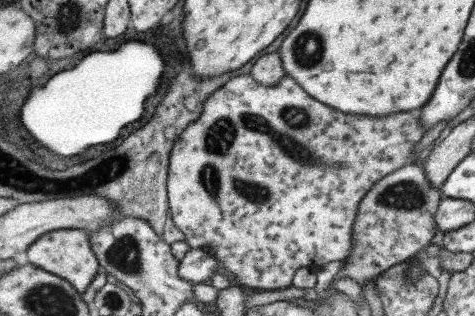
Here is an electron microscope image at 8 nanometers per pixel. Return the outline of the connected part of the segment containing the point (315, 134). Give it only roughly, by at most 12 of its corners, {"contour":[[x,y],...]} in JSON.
{"contour":[[235,76],[180,132],[167,208],[237,286],[346,258],[417,112]]}

